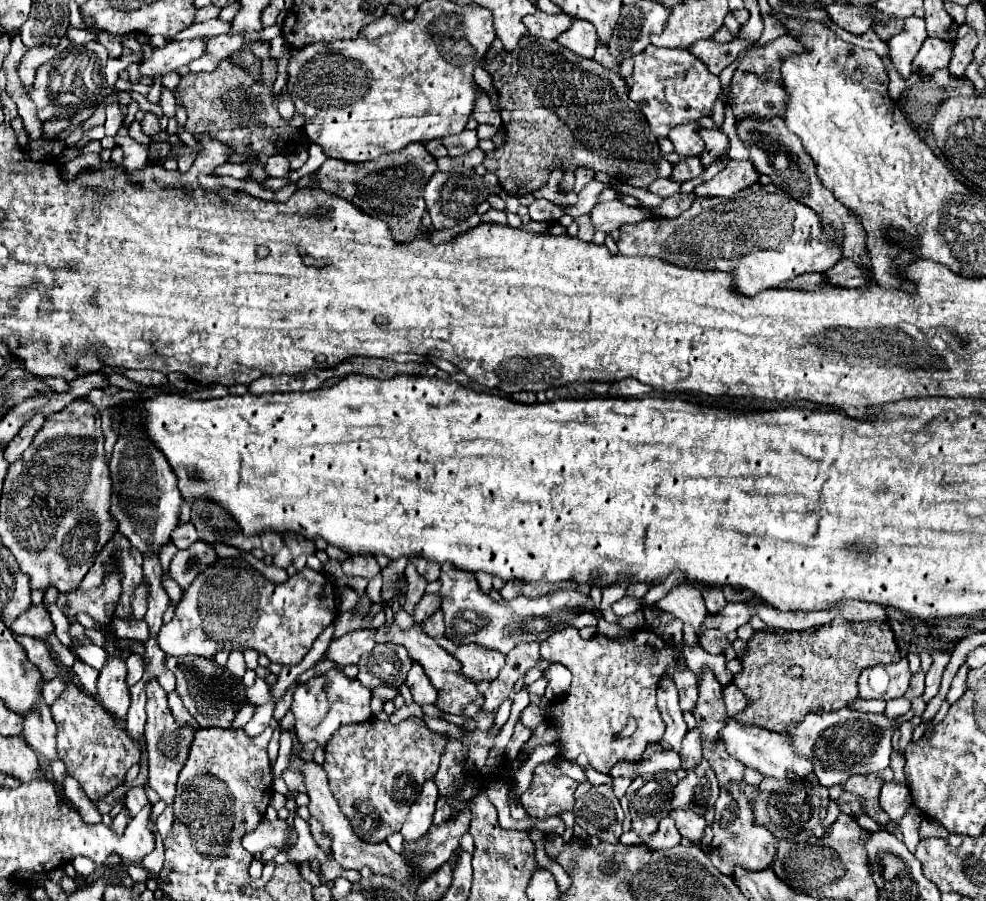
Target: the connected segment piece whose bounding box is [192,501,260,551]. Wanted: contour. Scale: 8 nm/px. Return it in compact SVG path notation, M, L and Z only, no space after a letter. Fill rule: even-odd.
M196 501L192 505L192 523L198 531L198 539L210 545L224 543L242 551L252 551L254 547L260 547L258 537L246 539L234 519L228 513L222 513L222 509L218 509L218 505L214 505L212 501Z

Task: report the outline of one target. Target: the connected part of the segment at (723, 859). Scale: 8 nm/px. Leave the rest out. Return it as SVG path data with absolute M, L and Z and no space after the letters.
M748 783L742 785L726 785L720 789L718 805L716 805L716 821L712 823L712 865L724 875L732 875L734 865L742 865L750 871L760 871L770 867L770 861L776 853L776 837L766 829L754 823L754 799L760 795L760 789Z

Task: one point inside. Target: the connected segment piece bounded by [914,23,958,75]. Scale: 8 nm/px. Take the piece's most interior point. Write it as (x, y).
(935, 53)

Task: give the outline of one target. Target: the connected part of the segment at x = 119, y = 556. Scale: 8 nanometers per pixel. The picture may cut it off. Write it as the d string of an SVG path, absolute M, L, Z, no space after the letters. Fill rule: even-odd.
M118 531L112 535L112 539L104 545L104 549L98 553L96 563L90 567L86 577L80 583L82 591L98 589L102 587L104 575L108 573L120 573L122 575L122 595L116 603L114 617L128 619L132 617L132 599L134 599L134 589L144 583L144 573L142 573L142 553L126 541Z

